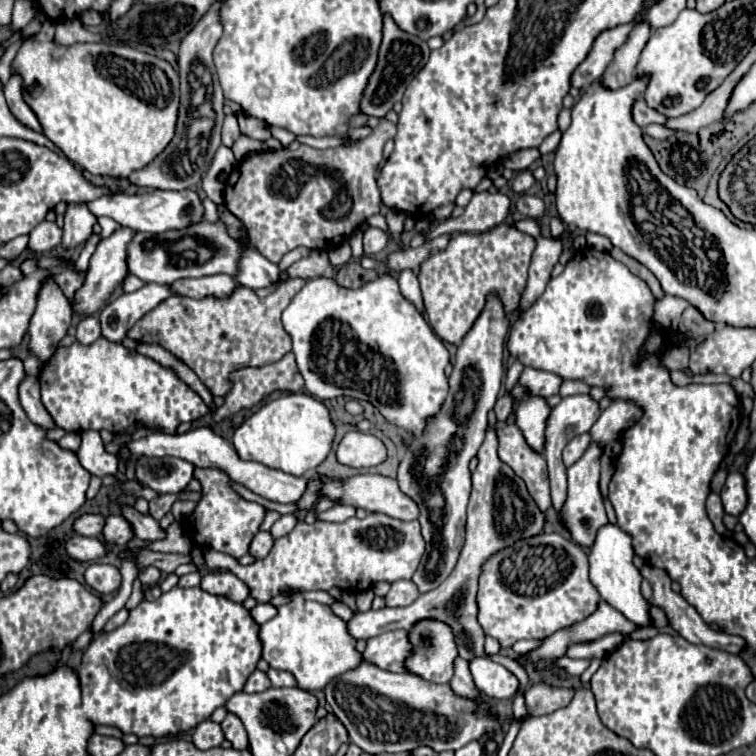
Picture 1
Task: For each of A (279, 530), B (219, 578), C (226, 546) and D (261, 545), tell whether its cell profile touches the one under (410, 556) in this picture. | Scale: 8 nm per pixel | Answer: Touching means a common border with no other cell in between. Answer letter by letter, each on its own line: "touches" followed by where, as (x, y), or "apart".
A: touches (288, 532)
B: touches (234, 575)
C: touches (221, 552)
D: touches (268, 552)

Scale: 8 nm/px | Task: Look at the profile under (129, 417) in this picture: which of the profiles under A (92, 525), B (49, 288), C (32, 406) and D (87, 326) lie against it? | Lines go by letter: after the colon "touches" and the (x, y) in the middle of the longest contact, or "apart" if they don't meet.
A: apart
B: touches (51, 355)
C: touches (44, 405)
D: touches (89, 343)

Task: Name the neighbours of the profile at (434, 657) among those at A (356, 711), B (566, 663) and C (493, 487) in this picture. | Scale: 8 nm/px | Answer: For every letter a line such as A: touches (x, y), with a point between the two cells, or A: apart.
A: touches (427, 679)
B: apart
C: touches (443, 624)

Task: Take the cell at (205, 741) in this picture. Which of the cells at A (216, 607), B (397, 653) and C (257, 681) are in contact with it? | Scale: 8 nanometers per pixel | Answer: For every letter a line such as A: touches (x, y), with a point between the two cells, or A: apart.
A: touches (199, 723)
B: apart
C: apart

